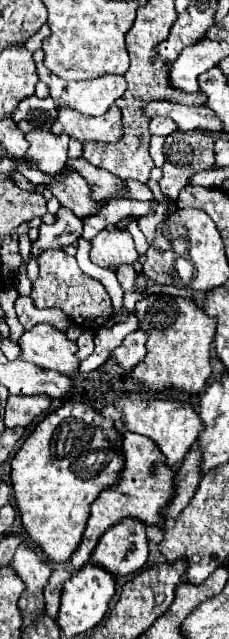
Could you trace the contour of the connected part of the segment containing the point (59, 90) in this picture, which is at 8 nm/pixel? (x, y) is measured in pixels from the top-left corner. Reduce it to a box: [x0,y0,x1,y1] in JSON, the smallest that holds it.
[34,52,126,116]

